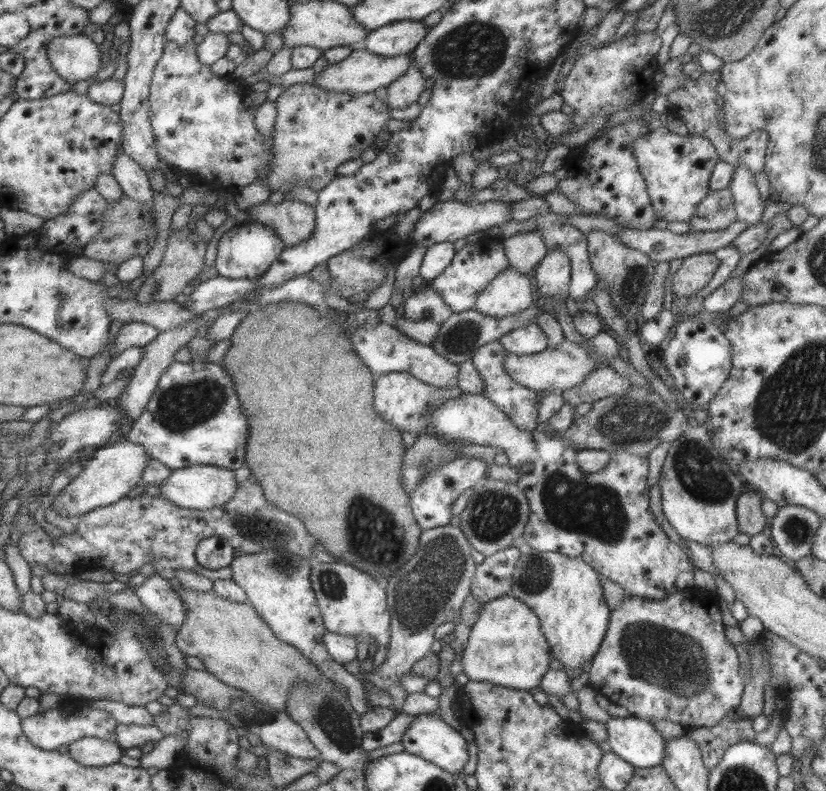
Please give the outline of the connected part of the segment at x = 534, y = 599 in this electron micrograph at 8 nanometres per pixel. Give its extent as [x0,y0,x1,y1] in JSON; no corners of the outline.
[509,552,609,671]

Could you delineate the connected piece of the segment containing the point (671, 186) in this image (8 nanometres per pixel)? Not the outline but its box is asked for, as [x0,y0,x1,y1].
[631,129,718,222]

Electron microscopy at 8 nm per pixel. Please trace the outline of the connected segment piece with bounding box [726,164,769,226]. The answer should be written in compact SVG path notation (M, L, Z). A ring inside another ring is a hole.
M738 164L733 169L726 187L732 196L736 219L746 222L748 226L759 223L760 214L769 204L762 203L755 187L754 175L744 164Z

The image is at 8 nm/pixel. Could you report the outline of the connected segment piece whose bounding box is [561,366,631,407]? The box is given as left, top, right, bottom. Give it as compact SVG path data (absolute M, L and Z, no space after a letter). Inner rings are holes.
M611 367L596 368L587 374L580 385L561 392L563 402L577 406L606 396L620 395L629 388L630 382L619 376Z

